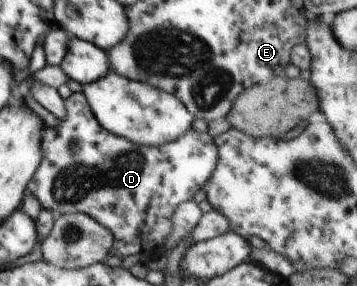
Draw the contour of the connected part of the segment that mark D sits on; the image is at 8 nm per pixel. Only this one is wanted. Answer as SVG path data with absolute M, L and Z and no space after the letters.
M73 92L64 104L64 118L55 127L44 127L42 131L41 161L28 183L28 190L39 200L42 208L56 216L85 214L106 227L114 237L111 255L121 259L135 253L143 253L145 260L159 257L164 252L163 242L172 230L174 209L181 202L193 199L216 168L218 149L214 138L207 132L191 129L169 143L158 146L136 144L107 131L97 121L83 92Z

